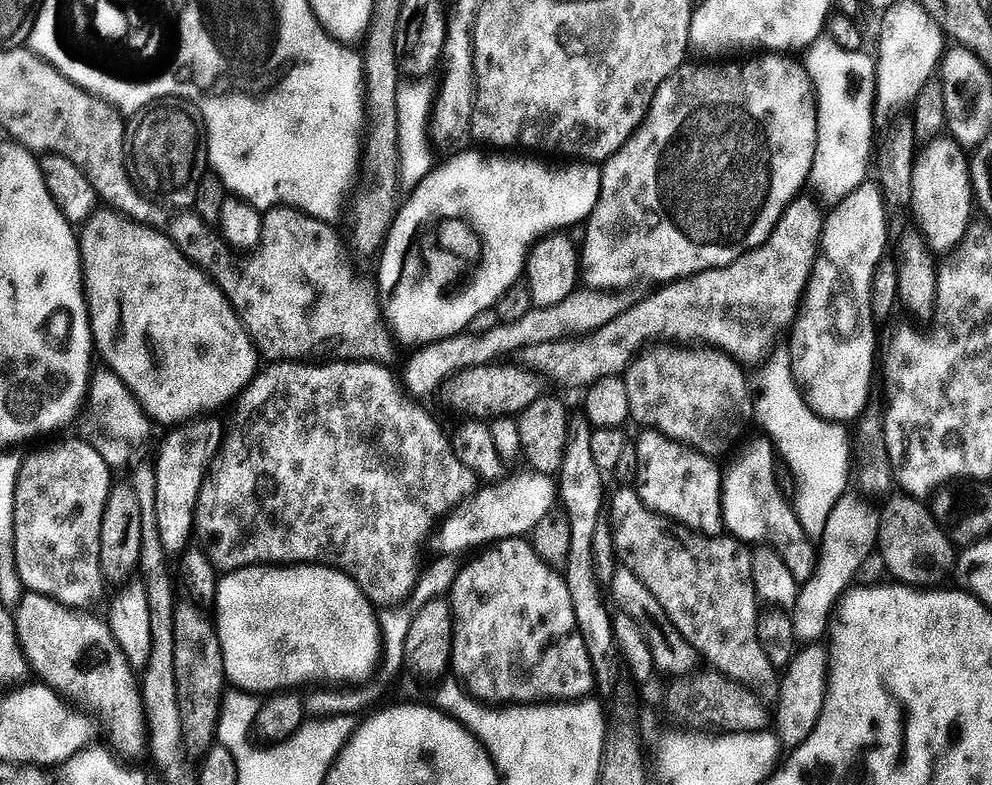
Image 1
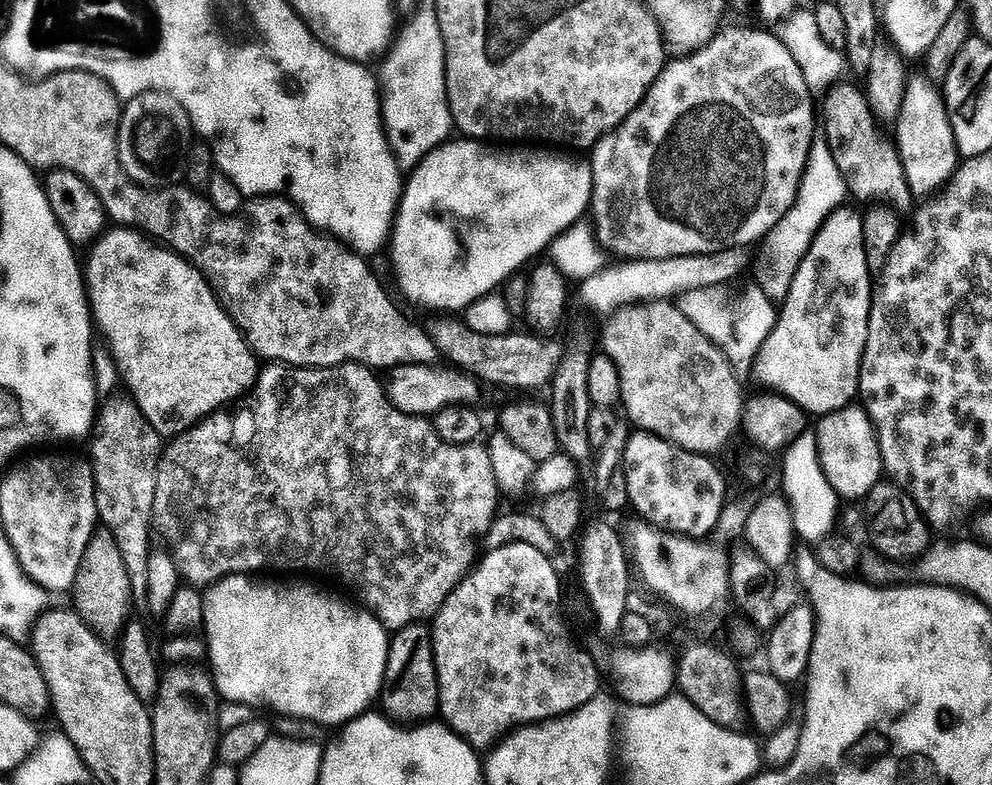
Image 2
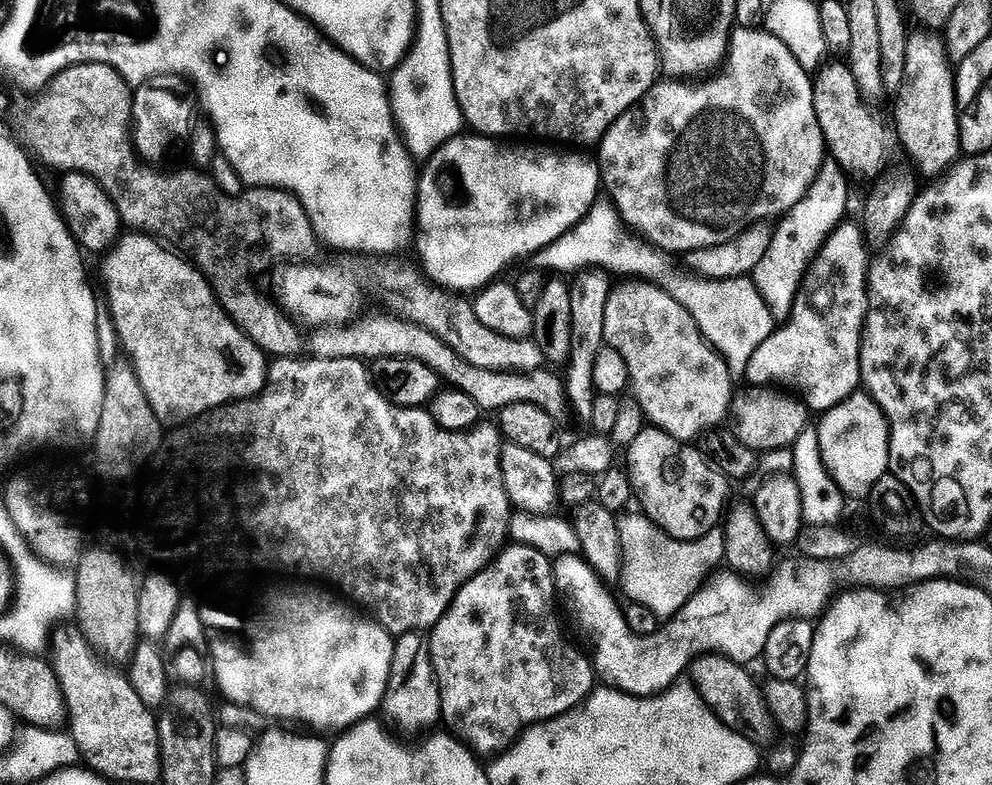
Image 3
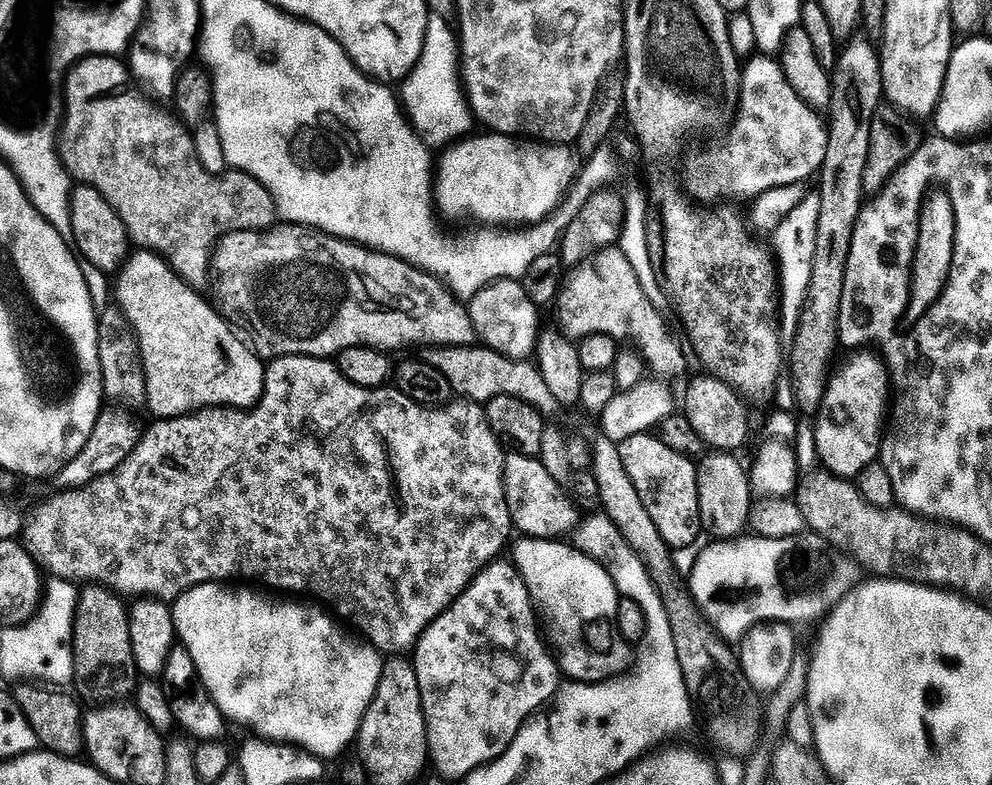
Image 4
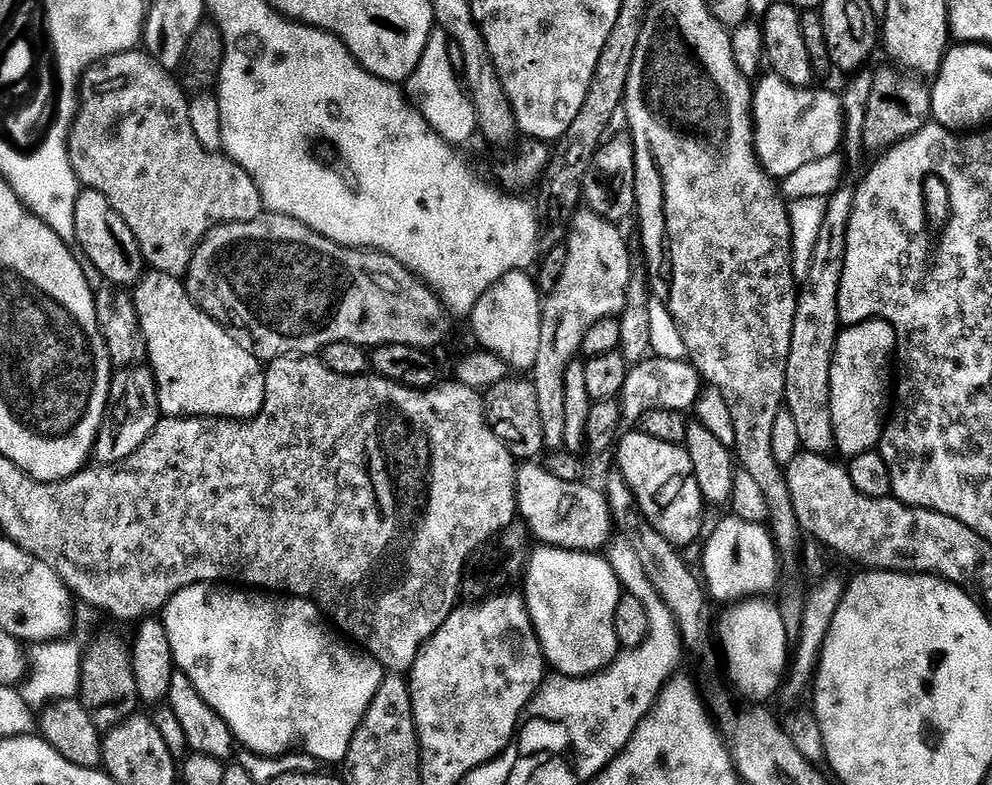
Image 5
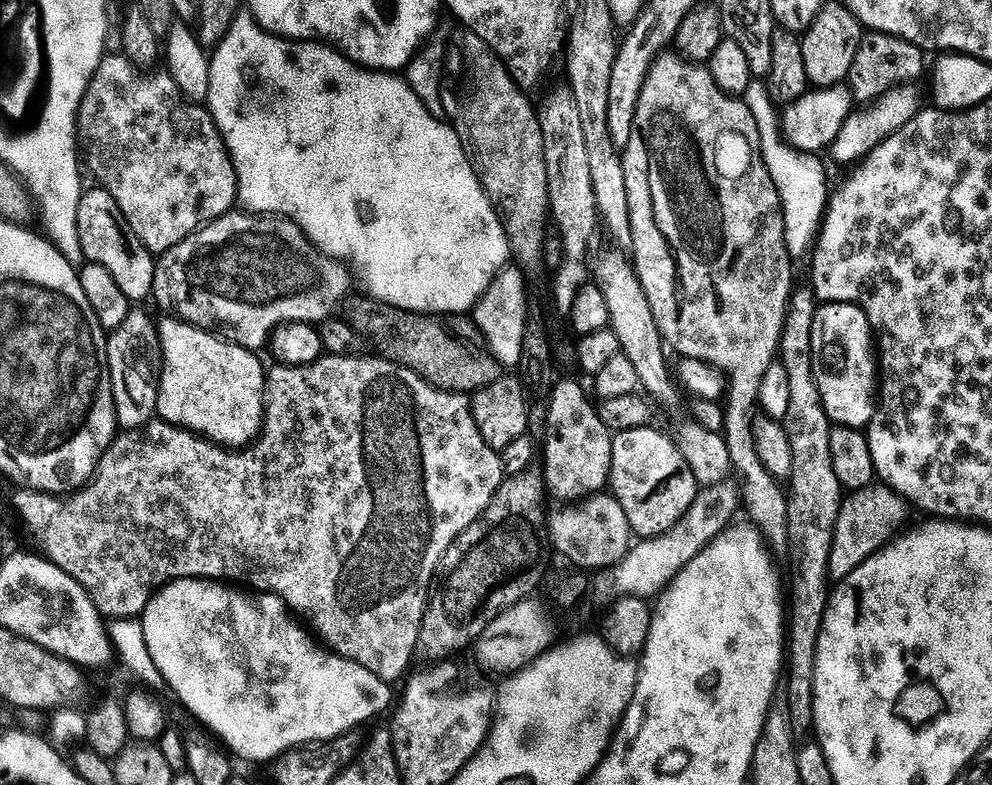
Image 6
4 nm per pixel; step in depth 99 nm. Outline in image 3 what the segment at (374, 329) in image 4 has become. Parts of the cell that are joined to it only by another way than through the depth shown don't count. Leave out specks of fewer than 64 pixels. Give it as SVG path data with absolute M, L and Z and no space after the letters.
M388 258L385 263L374 264L382 281L382 290L386 292L386 302L393 313L399 314L411 324L430 330L430 334L442 338L446 346L450 346L474 366L519 370L521 373L532 373L545 367L544 354L532 338L510 340L490 330L490 326L482 326L471 299L453 294L433 283L415 263L407 264L404 260L396 259L400 258Z

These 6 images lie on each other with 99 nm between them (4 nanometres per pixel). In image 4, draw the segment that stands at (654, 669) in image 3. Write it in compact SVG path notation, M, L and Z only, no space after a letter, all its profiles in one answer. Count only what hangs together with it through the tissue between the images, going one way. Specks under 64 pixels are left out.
M521 537L512 546L513 564L523 575L539 615L551 626L549 643L568 634L568 622L574 618L590 620L617 614L620 595L606 566L573 548L571 543L538 537Z

